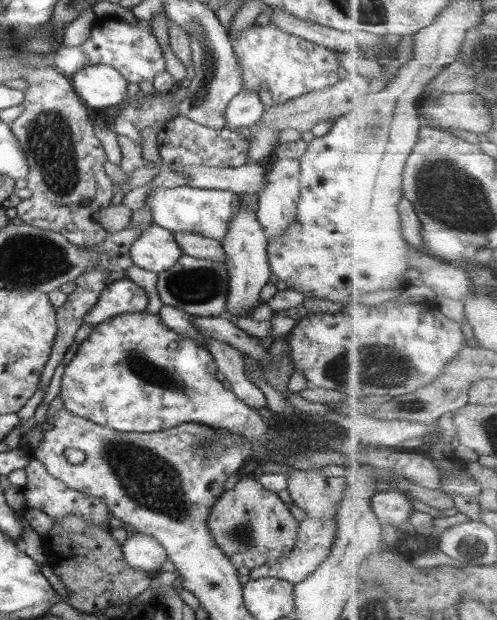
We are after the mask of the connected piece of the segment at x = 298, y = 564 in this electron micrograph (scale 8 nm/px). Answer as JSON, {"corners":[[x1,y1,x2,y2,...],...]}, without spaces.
{"corners":[[312,517,306,518,299,522,299,529,297,530,297,545,293,551,278,560,267,562,262,566,258,566,250,570,249,576,252,580,258,580,264,576,270,578,277,578,287,580,292,584,301,583,307,576,310,576,321,564,324,559,330,554,333,540,335,539,335,517,328,517,328,519,314,519]]}

